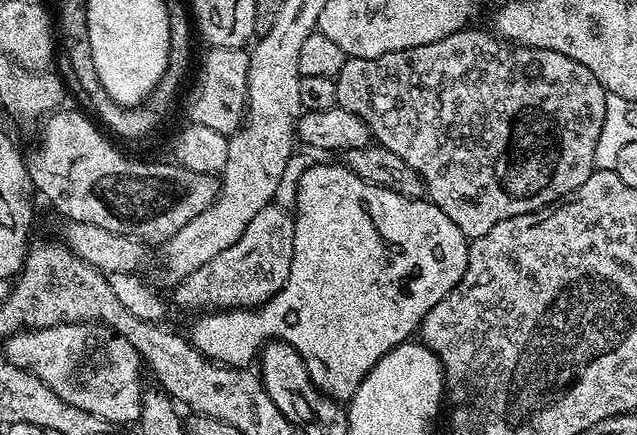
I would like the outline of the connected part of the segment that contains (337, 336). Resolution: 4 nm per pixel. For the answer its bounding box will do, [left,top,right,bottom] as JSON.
[188,162,470,401]

